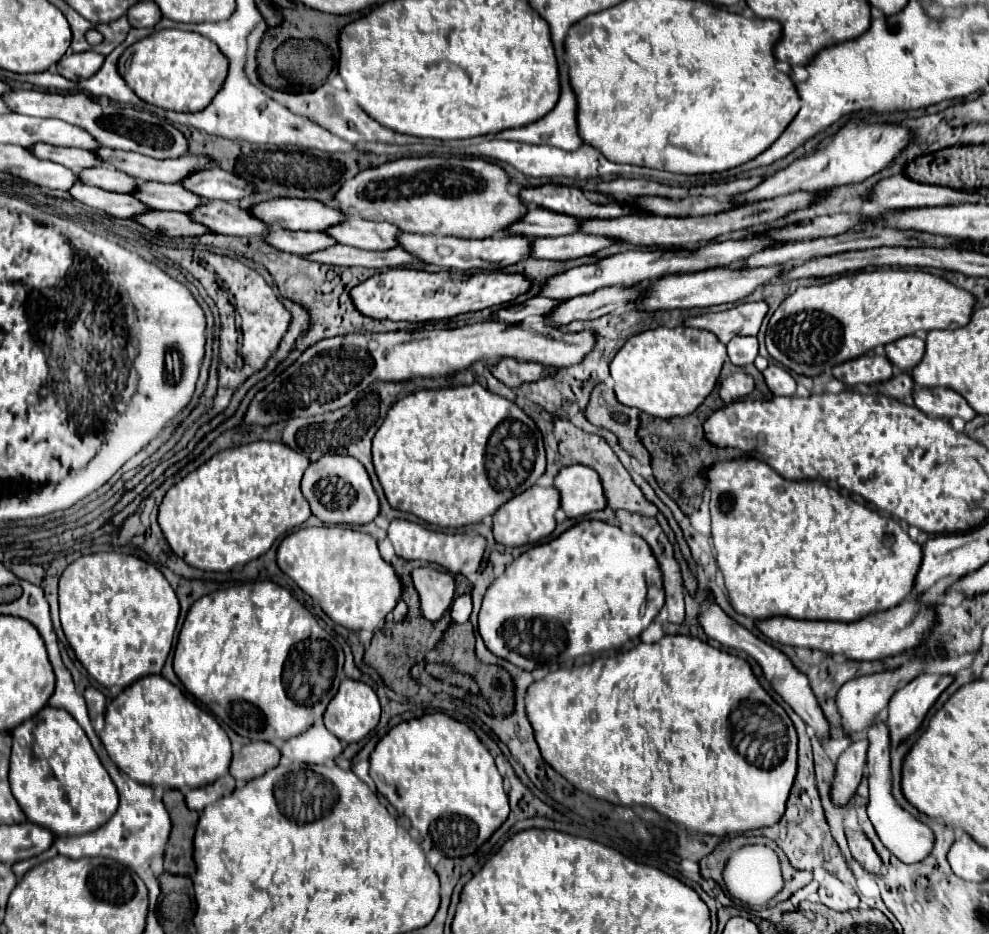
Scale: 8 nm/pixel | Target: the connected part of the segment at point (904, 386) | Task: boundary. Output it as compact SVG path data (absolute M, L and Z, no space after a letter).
M900 373L900 375L894 375L892 379L888 379L886 383L880 383L878 389L880 389L880 393L890 395L894 399L904 399L906 395L912 393L914 379L910 373Z

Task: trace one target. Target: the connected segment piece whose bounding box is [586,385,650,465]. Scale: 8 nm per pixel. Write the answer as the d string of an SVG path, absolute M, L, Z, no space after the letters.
M596 385L586 405L586 419L592 425L606 427L608 431L612 431L626 453L630 453L640 465L648 465L650 455L636 437L638 413L640 413L638 409L630 409L622 405L616 399L614 391L606 389L606 385Z

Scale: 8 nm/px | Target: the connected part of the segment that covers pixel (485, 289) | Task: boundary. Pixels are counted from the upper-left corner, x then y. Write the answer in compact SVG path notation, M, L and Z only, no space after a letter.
M396 267L384 273L376 273L374 277L356 285L350 297L354 297L354 307L366 317L418 323L418 321L432 321L432 319L448 319L462 313L494 307L516 299L528 289L530 289L530 283L522 275L508 275L508 273L494 273L494 271L476 273L476 275L464 275L454 271L428 273L418 269Z

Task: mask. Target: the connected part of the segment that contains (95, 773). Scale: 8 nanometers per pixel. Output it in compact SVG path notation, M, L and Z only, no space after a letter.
M44 707L32 719L20 723L12 731L12 739L14 745L10 759L10 789L30 823L42 825L52 835L62 837L62 835L90 833L98 829L98 825L104 825L116 813L118 809L116 787L108 771L102 767L86 733L80 729L74 717L70 717L70 713L66 713L64 709Z

